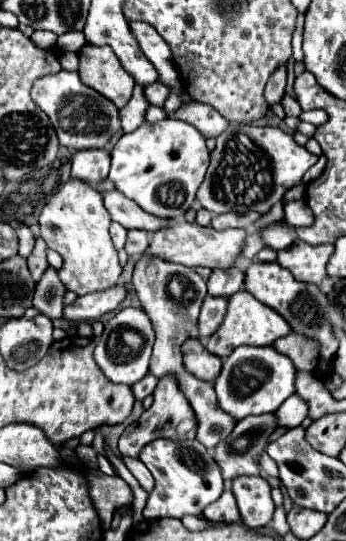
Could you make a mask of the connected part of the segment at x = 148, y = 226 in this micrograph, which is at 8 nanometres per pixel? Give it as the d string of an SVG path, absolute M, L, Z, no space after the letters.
M119 190L103 192L103 204L111 214L111 220L119 222L127 230L139 228L147 232L157 232L165 222L169 222L169 220L153 218L151 214L145 214L135 202L129 202L129 198L125 198Z

